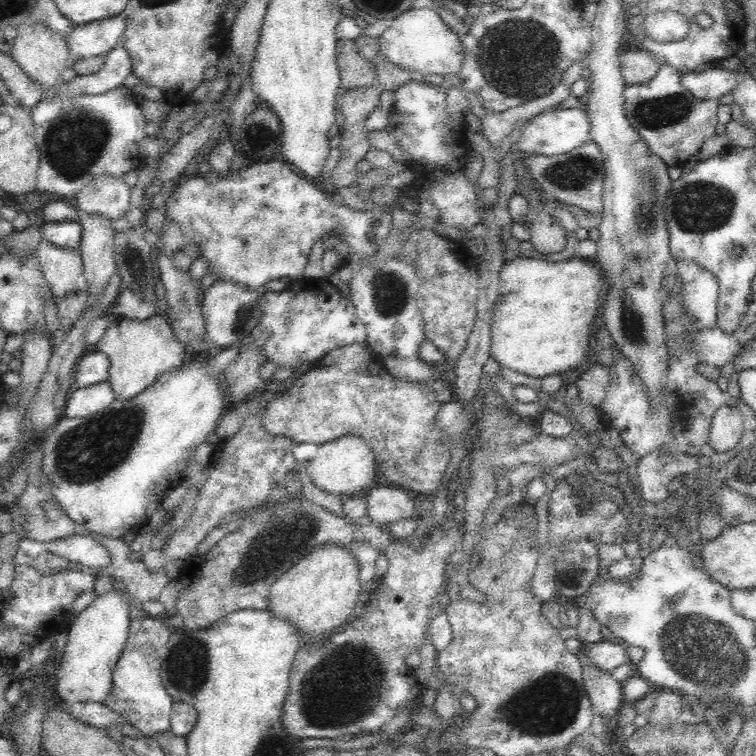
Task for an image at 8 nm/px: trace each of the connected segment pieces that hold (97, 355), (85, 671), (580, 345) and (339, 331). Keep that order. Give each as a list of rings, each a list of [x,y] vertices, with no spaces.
[[[92,352],[79,358],[76,364],[76,375],[72,378],[80,388],[94,386],[107,380],[110,361],[103,352]]]
[[[115,589],[95,595],[84,610],[74,618],[68,632],[66,651],[55,672],[56,692],[68,705],[104,703],[113,692],[113,673],[128,639],[130,607],[125,595]]]
[[[575,257],[557,262],[536,258],[507,258],[500,270],[499,284],[498,298],[492,315],[489,348],[490,356],[498,364],[520,374],[541,379],[549,374],[574,369],[584,360],[590,336],[595,331],[594,312],[598,310],[605,295],[606,284],[595,263]]]
[[[327,276],[293,280],[282,292],[265,291],[260,295],[262,314],[250,336],[267,361],[276,364],[277,369],[296,368],[303,362],[313,363],[341,346],[365,343],[366,327],[357,317],[355,307]]]

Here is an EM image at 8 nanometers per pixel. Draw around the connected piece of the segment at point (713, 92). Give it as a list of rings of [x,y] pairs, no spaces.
[[[708,68],[698,73],[690,71],[681,73],[681,83],[701,101],[718,100],[734,90],[737,72],[724,68]]]

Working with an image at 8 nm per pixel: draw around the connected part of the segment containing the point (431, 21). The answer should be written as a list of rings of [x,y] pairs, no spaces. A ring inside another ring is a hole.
[[[437,8],[410,9],[390,20],[390,26],[377,37],[384,58],[410,72],[423,75],[457,74],[464,62],[464,47],[460,36],[442,20]]]

